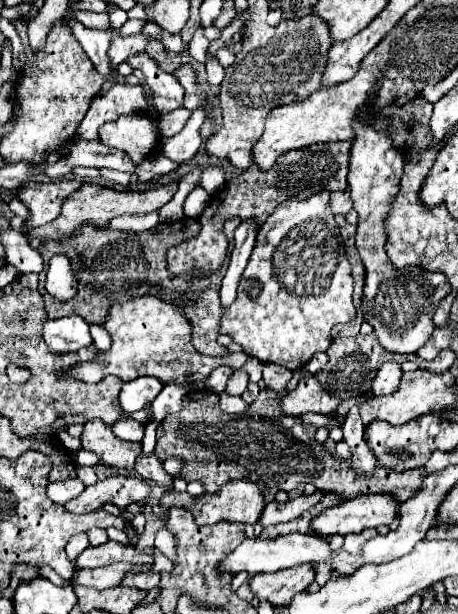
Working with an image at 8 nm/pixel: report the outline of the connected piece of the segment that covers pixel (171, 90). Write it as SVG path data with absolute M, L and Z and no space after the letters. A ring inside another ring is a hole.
M145 52L131 54L127 58L131 68L139 68L145 76L145 80L139 84L143 88L143 96L149 106L157 108L159 114L171 112L175 108L181 108L183 104L183 88L175 80L173 74L163 72L155 60L151 60Z

